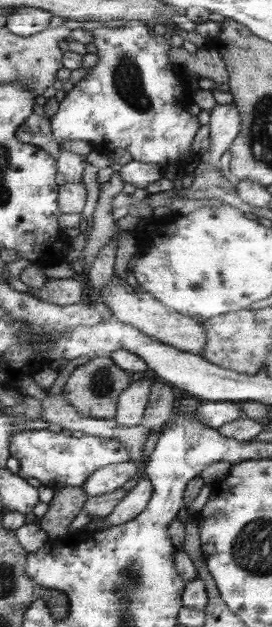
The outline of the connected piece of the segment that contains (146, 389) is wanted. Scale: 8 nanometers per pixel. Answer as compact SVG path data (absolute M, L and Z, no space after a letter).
M142 379L132 383L119 399L115 419L122 426L136 426L144 421L145 410L150 403L154 380Z

